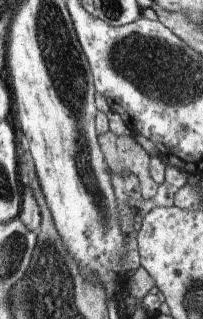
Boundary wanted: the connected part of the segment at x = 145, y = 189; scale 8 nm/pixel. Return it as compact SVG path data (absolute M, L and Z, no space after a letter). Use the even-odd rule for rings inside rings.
M106 130L98 135L98 141L110 170L119 175L135 175L143 198L153 198L156 185L149 174L151 156L134 139L134 135L117 136Z

